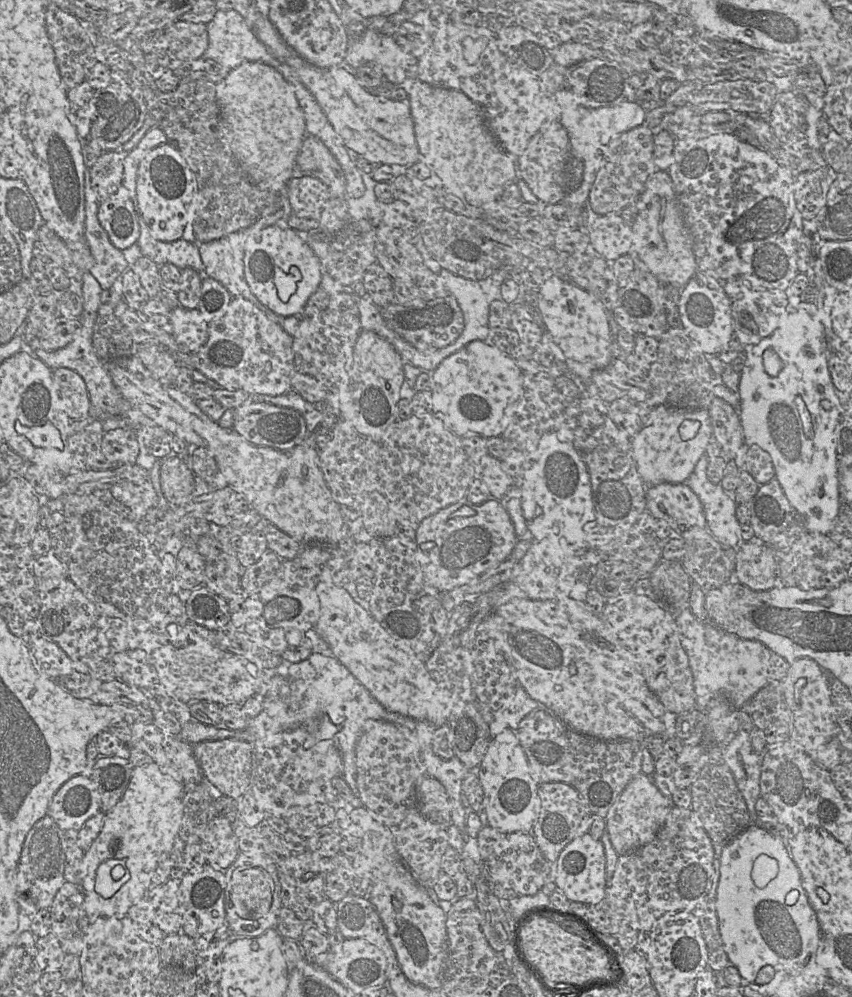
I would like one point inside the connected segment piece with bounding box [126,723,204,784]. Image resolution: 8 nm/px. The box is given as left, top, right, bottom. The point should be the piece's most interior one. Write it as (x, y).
(175, 757)

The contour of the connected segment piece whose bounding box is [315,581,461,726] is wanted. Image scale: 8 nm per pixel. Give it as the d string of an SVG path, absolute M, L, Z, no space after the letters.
M318 581L315 585L320 601L320 616L315 626L316 633L327 643L329 653L343 664L370 694L388 711L435 726L447 723L461 699L458 693L440 686L431 676L409 646L393 638L354 598L341 586L332 582Z

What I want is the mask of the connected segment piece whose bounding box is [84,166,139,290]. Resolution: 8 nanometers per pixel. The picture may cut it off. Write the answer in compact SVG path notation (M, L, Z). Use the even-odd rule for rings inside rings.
M86 166L84 171L84 198L85 198L85 232L84 240L89 247L90 253L94 258L94 265L89 272L95 277L103 290L110 289L115 281L131 267L134 257L138 257L137 248L130 253L124 253L116 248L110 241L107 232L101 226L98 220L99 203L92 190L90 171Z

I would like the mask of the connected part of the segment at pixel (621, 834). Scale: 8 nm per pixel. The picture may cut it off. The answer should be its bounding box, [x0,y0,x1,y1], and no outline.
[606,772,671,855]

